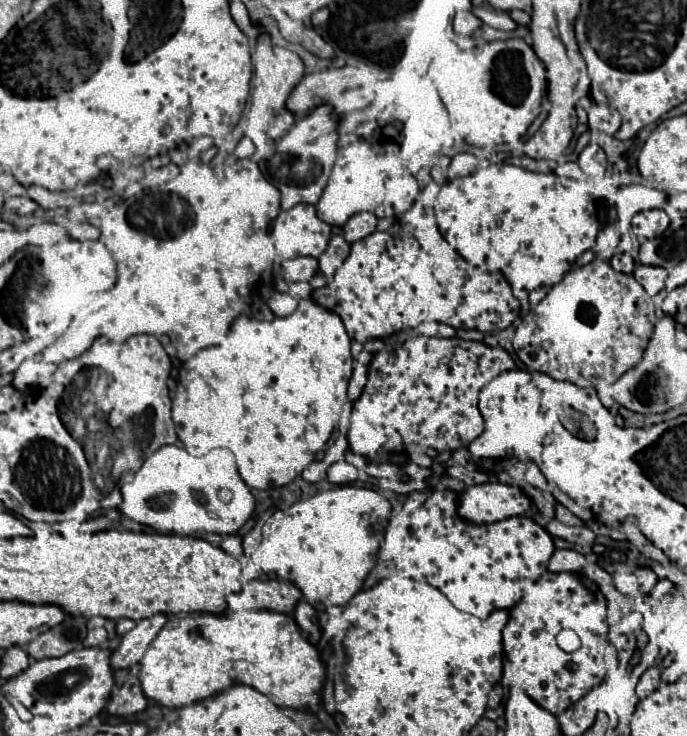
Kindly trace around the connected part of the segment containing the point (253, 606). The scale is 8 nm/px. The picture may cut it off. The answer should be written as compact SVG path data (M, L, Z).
M278 578L252 580L238 594L242 606L248 610L274 610L290 614L302 600L302 592L292 584Z

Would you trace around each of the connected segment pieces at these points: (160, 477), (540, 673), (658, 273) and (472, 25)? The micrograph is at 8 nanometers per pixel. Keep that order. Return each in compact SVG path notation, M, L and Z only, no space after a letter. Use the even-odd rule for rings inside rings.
M176 444L162 446L144 460L142 468L134 474L134 480L130 484L124 484L120 490L122 490L122 506L120 506L122 514L126 518L146 524L156 532L174 532L182 536L202 536L208 532L222 536L234 534L254 512L254 496L238 474L234 454L224 448L212 450L210 454L196 458Z
M544 572L534 584L524 588L520 602L510 608L510 620L502 632L502 642L506 658L516 670L516 678L526 694L558 716L606 676L602 660L602 650L608 644L604 600L582 584L576 574ZM562 628L574 630L582 640L582 646L572 654L562 652L556 644L556 634Z
M638 266L638 270L634 272L634 278L644 286L648 296L656 296L664 288L666 276L668 272L658 266Z
M458 12L458 14L454 16L454 30L456 30L458 34L470 36L470 34L474 34L480 26L482 26L482 20L476 18L472 12Z

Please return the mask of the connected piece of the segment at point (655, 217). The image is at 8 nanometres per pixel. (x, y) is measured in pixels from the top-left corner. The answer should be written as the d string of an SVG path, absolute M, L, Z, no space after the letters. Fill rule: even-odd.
M660 208L642 210L632 218L632 230L636 236L642 236L642 238L656 238L664 234L668 224L670 224L670 218Z

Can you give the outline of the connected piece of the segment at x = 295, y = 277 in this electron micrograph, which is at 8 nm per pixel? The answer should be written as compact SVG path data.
M292 258L284 260L280 264L278 276L286 282L308 282L318 272L318 260L316 258Z

